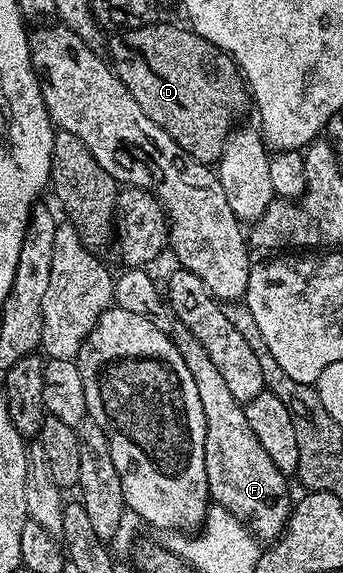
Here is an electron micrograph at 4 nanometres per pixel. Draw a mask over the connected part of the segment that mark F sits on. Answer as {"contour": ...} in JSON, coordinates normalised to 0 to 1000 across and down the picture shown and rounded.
{"contour":[[[519,569],[510,574],[501,579],[507,602],[525,611],[525,625],[536,625],[536,639],[548,639],[548,653],[560,653],[571,667],[583,709],[595,709],[595,817],[606,827],[612,871],[714,909],[755,944],[796,946],[828,928],[848,897],[837,825],[810,818],[805,806],[781,799],[770,778],[758,778],[743,752],[723,743],[714,710],[676,695],[676,681],[665,681],[641,646],[630,646],[618,625],[606,625],[606,611],[583,604],[583,590],[545,572]]]}

